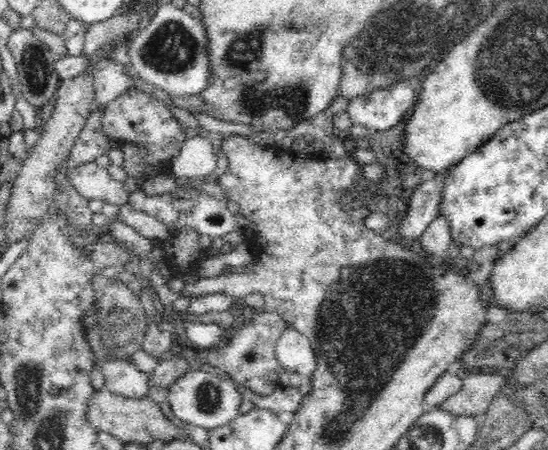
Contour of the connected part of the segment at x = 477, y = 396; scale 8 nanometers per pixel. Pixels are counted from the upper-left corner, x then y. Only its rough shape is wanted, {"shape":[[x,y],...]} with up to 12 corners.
{"shape":[[471,373],[438,410],[483,417],[507,383]]}

